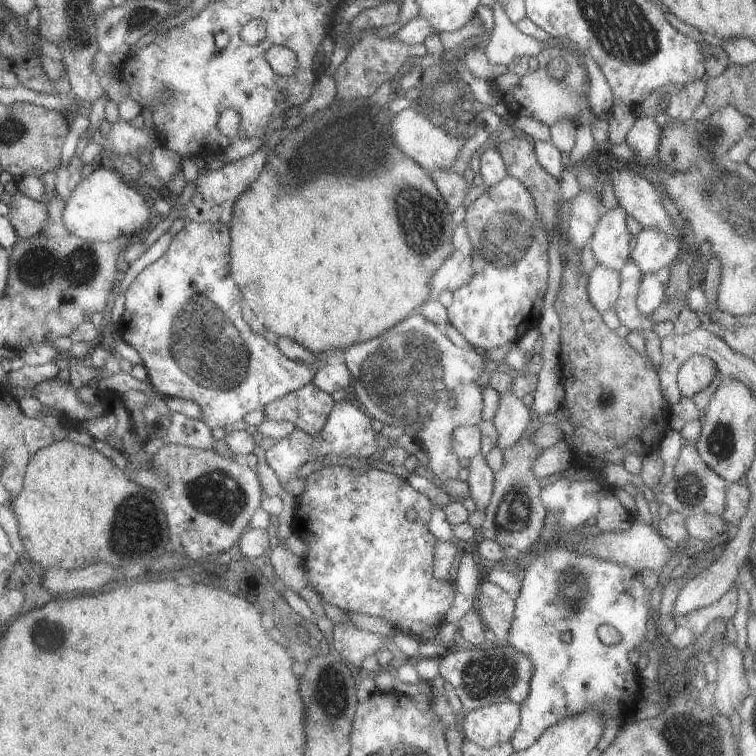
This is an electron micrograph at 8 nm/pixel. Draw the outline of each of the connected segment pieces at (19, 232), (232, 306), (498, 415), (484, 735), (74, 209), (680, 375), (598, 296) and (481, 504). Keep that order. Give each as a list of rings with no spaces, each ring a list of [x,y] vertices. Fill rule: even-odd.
[[[20,192],[13,196],[3,196],[8,206],[7,218],[17,238],[28,239],[35,236],[47,220],[45,199],[30,199]]]
[[[185,219],[183,228],[172,236],[170,244],[167,246],[165,252],[163,252],[157,260],[151,262],[139,271],[139,274],[137,274],[129,286],[127,286],[127,290],[124,292],[124,309],[118,321],[115,323],[120,338],[128,345],[131,345],[131,348],[134,348],[140,356],[141,365],[143,365],[143,368],[146,370],[147,381],[151,383],[153,390],[161,395],[163,399],[172,399],[175,397],[176,399],[183,399],[197,403],[202,410],[200,420],[210,429],[215,428],[217,430],[228,430],[233,422],[241,420],[247,412],[262,409],[271,401],[306,385],[312,379],[314,372],[319,367],[326,364],[326,355],[339,350],[330,349],[323,353],[312,353],[312,359],[314,361],[311,365],[307,365],[306,363],[287,359],[286,356],[283,356],[283,354],[279,352],[279,349],[276,346],[269,344],[263,335],[251,331],[241,316],[241,302],[243,302],[242,294],[240,293],[237,283],[232,280],[229,274],[229,247],[230,234],[226,224],[209,221],[198,223],[195,221],[186,221]]]
[[[499,369],[490,370],[487,386],[496,390],[498,403],[492,425],[498,434],[497,448],[503,450],[511,446],[521,436],[527,426],[530,412],[517,398],[513,390],[514,378]]]
[[[503,701],[473,709],[462,718],[464,738],[481,748],[507,742],[516,730],[520,703]]]
[[[103,167],[82,178],[64,200],[61,220],[65,230],[74,237],[86,241],[110,241],[127,235],[131,237],[137,230],[150,227],[156,214],[149,207],[143,195],[123,182],[113,170]]]
[[[691,355],[677,369],[676,383],[681,397],[691,398],[711,384],[718,373],[712,360],[703,355]]]
[[[595,265],[586,279],[586,293],[597,312],[601,314],[603,310],[611,308],[620,287],[618,271]]]
[[[479,452],[470,461],[466,482],[469,496],[475,502],[477,510],[484,510],[492,493],[492,472]]]

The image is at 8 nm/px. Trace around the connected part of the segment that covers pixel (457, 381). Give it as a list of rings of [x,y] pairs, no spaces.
[[[409,316],[409,318],[405,318],[403,322],[398,322],[393,326],[393,328],[389,328],[389,332],[385,331],[383,334],[373,337],[372,339],[367,339],[360,343],[353,343],[351,346],[348,346],[344,350],[343,362],[351,376],[353,396],[357,397],[357,404],[361,404],[360,408],[365,412],[365,414],[371,420],[379,420],[379,422],[382,422],[384,426],[390,425],[403,427],[409,435],[413,436],[415,440],[420,441],[424,446],[426,453],[428,454],[428,463],[426,468],[429,468],[429,470],[431,470],[431,472],[441,480],[456,478],[460,467],[459,459],[452,453],[450,444],[450,436],[453,429],[457,428],[459,425],[476,425],[481,420],[479,414],[481,414],[482,392],[484,386],[480,386],[475,383],[475,380],[477,380],[477,376],[486,370],[488,366],[482,359],[481,355],[479,355],[479,352],[473,349],[464,349],[453,345],[444,334],[442,328],[433,326],[433,324],[427,322],[427,320],[423,320],[423,318],[419,318],[419,316]]]

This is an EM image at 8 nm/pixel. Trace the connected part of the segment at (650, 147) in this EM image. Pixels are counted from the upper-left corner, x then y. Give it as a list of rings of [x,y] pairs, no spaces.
[[[643,115],[635,119],[624,138],[625,144],[633,150],[630,162],[645,165],[655,159],[659,137],[660,127],[652,116]]]

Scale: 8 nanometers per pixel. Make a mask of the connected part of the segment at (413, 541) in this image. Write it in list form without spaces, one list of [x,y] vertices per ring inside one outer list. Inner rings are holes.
[[[337,464],[321,467],[307,474],[304,479],[305,488],[303,488],[301,494],[297,495],[294,499],[295,508],[293,508],[291,534],[297,535],[308,546],[302,558],[304,577],[307,578],[310,588],[319,596],[321,602],[332,604],[342,611],[352,610],[355,613],[371,615],[385,619],[386,621],[391,621],[398,628],[398,633],[409,633],[418,636],[427,626],[433,626],[433,624],[443,622],[443,616],[445,616],[445,611],[451,604],[454,589],[452,581],[438,581],[432,573],[434,546],[437,539],[433,536],[433,533],[428,531],[426,520],[424,519],[428,514],[428,508],[432,506],[428,498],[424,494],[415,492],[415,490],[407,484],[405,479],[389,472],[373,469],[368,465],[360,470],[350,470],[348,467]],[[409,508],[415,508],[420,514],[419,518],[408,520],[405,517],[405,512]]]

